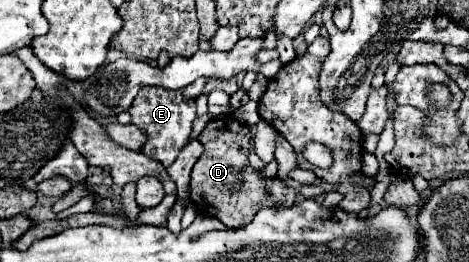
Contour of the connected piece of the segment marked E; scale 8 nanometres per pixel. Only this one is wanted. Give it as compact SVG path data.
M143 87L137 93L129 113L133 117L133 125L137 125L141 131L149 135L143 153L167 167L171 165L171 161L175 161L179 149L183 149L183 145L187 145L189 141L191 123L195 119L195 101L185 101L181 91L167 91L163 87Z

